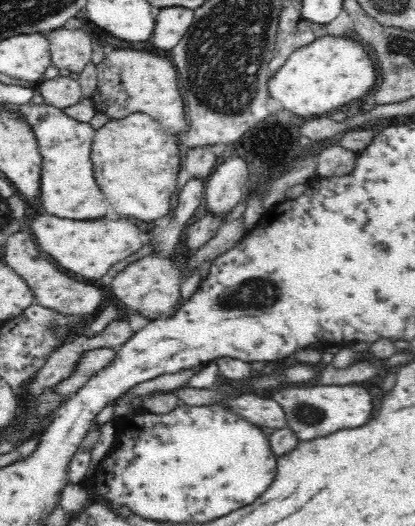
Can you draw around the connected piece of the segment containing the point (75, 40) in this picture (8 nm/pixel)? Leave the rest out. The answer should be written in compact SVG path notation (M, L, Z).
M61 28L45 36L49 40L50 58L55 67L80 74L85 65L92 62L93 40L90 33Z

